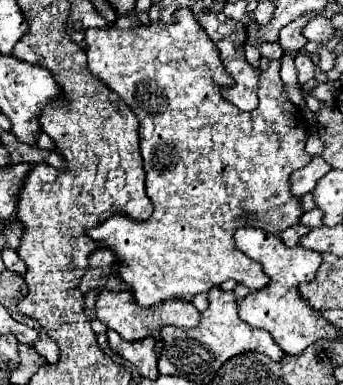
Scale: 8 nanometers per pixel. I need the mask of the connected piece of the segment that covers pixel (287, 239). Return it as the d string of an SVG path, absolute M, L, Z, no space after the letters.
M294 224L294 226L286 228L284 232L280 232L280 238L282 238L282 242L284 242L286 246L296 246L296 244L298 244L298 238L304 236L306 232L308 232L306 226L302 226L302 224Z

